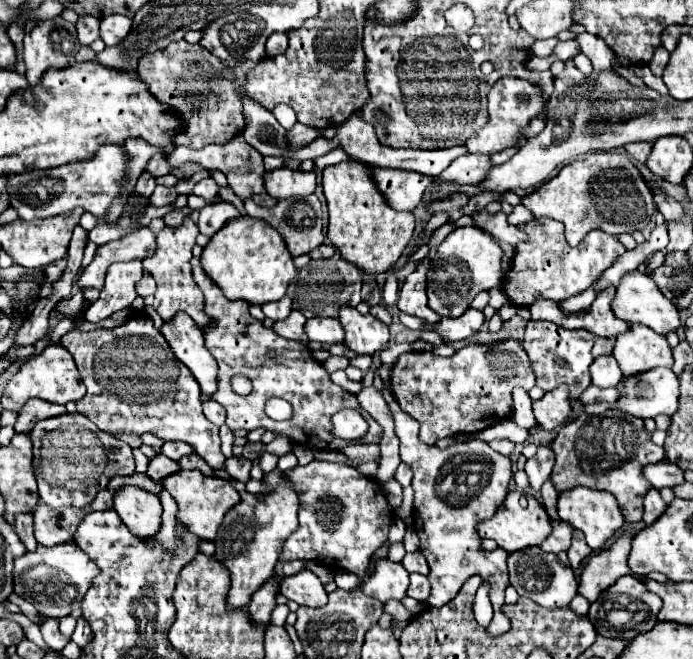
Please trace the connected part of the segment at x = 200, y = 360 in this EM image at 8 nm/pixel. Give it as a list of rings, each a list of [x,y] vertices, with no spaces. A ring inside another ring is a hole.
[[[179,312],[171,322],[163,324],[161,334],[169,342],[173,354],[191,370],[201,386],[201,394],[211,398],[217,388],[217,362],[203,344],[203,332],[187,314]]]

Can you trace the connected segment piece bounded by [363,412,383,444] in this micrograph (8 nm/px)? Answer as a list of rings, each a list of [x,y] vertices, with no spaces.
[[[363,412],[363,418],[369,422],[369,430],[367,430],[367,434],[365,434],[365,444],[371,444],[371,442],[379,442],[381,440],[381,434],[383,434],[383,430],[381,430],[381,426],[367,414],[367,412]]]

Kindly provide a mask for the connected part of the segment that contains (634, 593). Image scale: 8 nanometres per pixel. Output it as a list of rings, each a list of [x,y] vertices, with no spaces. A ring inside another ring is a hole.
[[[627,574],[627,576],[621,576],[609,590],[605,590],[595,604],[591,604],[589,620],[593,622],[597,634],[605,638],[619,638],[619,640],[629,642],[657,624],[659,610],[661,610],[661,598],[651,594],[645,588],[641,578]]]

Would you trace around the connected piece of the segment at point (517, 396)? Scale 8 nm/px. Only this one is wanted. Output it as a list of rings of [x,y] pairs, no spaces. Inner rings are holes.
[[[515,388],[513,390],[513,416],[511,420],[521,426],[521,428],[535,428],[535,416],[533,416],[533,408],[531,408],[533,400],[529,398],[529,392],[525,388]]]

